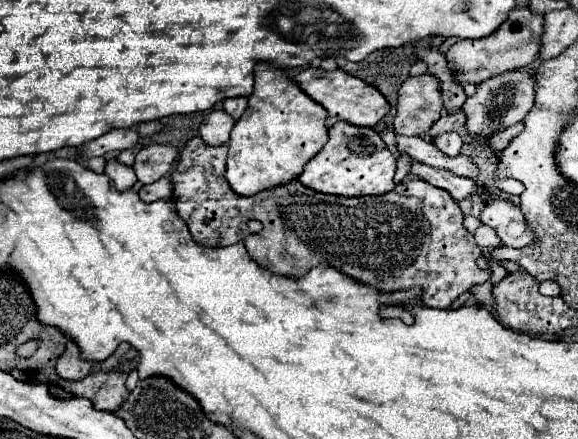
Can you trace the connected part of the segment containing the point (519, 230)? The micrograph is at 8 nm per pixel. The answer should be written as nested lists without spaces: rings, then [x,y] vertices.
[[[492,201],[484,205],[480,221],[492,227],[506,247],[524,247],[530,245],[534,239],[522,211],[508,201]]]

